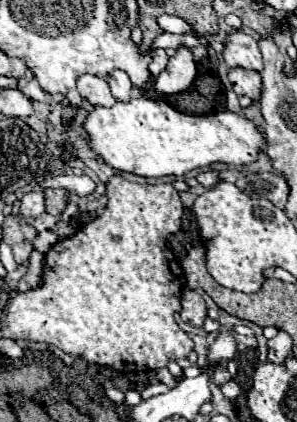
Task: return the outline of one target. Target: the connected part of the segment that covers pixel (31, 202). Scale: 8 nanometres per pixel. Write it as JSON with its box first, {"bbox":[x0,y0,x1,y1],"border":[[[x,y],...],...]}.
{"bbox":[19,192,45,218],"border":[[[27,192],[21,198],[21,206],[19,206],[19,214],[25,218],[37,218],[39,214],[45,212],[45,198],[41,192]]]}

